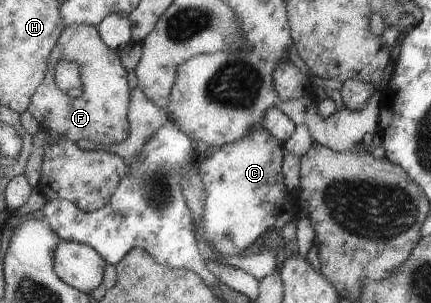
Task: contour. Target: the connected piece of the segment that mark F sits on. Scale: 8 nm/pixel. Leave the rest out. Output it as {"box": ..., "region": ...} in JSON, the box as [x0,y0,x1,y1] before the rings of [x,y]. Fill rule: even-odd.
{"box":[28,24,130,145],"region":[[[72,24],[57,41],[57,47],[49,59],[49,71],[34,94],[28,110],[46,132],[50,131],[72,141],[89,139],[94,143],[116,145],[126,141],[130,135],[130,104],[128,69],[122,65],[119,51],[104,43],[97,26]],[[64,60],[81,65],[83,94],[80,97],[70,97],[58,87],[55,76],[57,65]]]}

